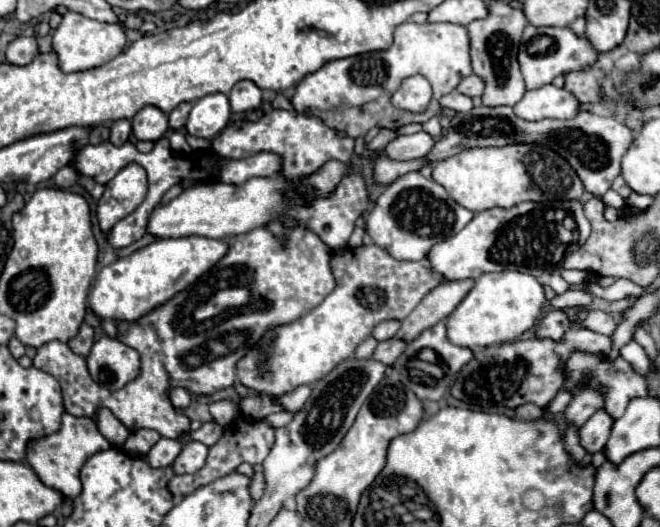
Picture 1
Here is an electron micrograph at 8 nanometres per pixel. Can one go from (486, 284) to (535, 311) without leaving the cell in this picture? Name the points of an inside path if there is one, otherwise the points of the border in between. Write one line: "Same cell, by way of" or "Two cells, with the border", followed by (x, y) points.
Same cell, by way of (505, 311)

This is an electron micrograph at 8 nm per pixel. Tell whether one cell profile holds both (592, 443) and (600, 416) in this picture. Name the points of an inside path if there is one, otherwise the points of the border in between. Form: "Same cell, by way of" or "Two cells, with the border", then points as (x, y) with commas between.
Same cell, by way of (589, 430)

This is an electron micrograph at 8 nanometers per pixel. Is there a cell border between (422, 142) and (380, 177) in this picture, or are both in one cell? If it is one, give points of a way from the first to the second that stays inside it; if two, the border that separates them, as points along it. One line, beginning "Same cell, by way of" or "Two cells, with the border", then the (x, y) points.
Two cells, with the border (384, 152), (391, 159), (397, 161), (410, 161), (425, 158)

